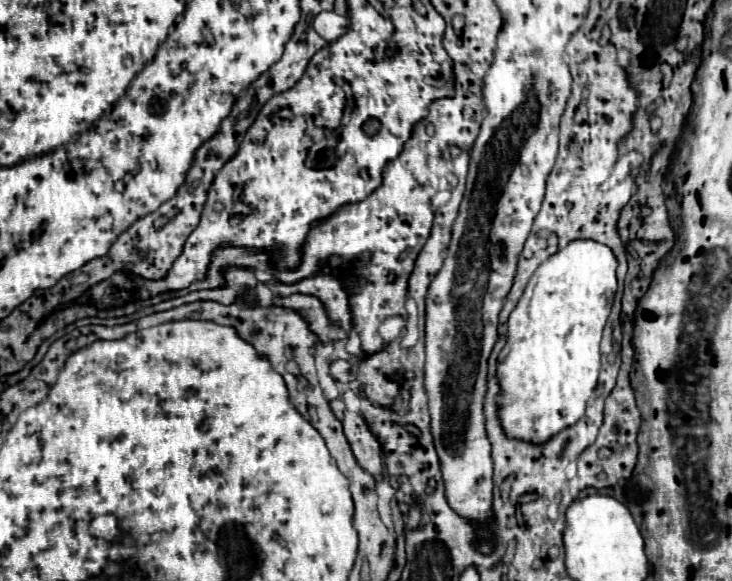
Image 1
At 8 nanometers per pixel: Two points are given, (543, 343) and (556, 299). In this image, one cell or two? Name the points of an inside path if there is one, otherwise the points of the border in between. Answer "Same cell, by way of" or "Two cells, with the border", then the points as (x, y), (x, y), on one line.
Same cell, by way of (548, 322)

